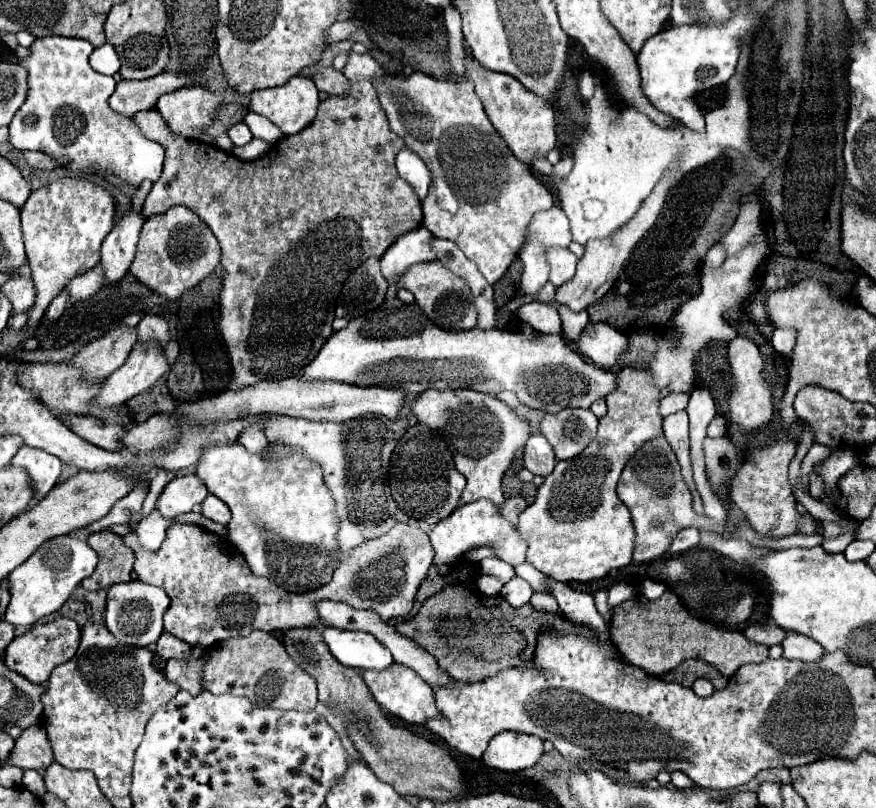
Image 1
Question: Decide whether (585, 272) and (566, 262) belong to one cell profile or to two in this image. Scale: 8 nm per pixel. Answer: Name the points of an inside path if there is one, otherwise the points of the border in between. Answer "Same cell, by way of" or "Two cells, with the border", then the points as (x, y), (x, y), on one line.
Two cells, with the border (557, 288), (561, 284), (564, 284), (566, 281), (569, 281), (575, 275), (577, 265)

